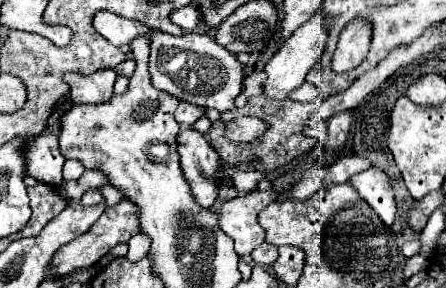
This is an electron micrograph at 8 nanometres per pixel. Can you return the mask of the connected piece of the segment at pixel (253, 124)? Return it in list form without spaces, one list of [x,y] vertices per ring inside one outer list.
[[[236,118],[232,122],[226,124],[224,128],[224,136],[234,142],[234,144],[246,144],[246,142],[254,142],[258,140],[258,136],[262,136],[266,132],[268,124],[260,118]]]

